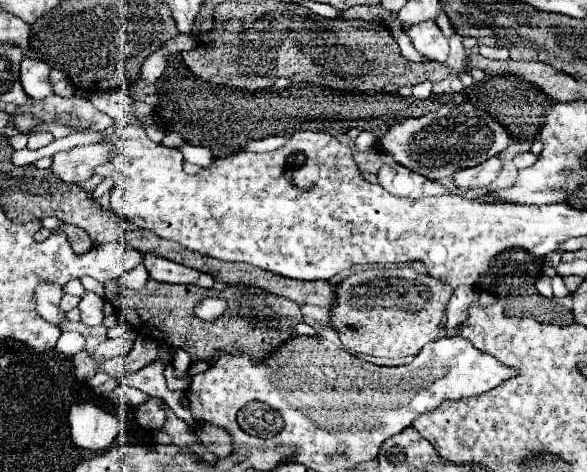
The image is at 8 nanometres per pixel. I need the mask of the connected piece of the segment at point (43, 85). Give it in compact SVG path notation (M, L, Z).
M23 58L23 62L21 62L21 84L23 84L23 90L29 98L43 100L43 98L55 94L51 80L49 80L49 72L51 72L51 66L47 66L47 62Z

